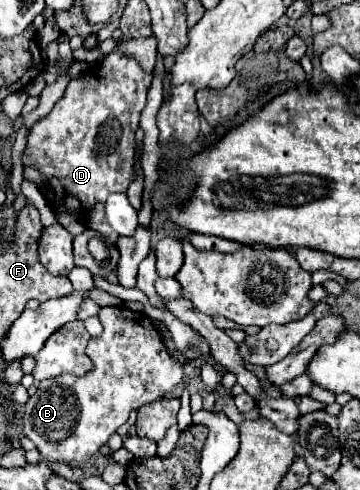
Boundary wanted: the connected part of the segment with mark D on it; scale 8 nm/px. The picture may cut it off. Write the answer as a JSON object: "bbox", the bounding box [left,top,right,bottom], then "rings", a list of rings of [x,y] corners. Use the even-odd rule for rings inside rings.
{"bbox":[23,47,151,213],"rings":[[[113,47],[93,71],[71,79],[53,111],[31,127],[23,163],[37,165],[45,175],[53,191],[53,205],[79,213],[89,211],[93,203],[105,201],[111,193],[127,191],[133,175],[135,131],[151,79],[133,57]]]}

